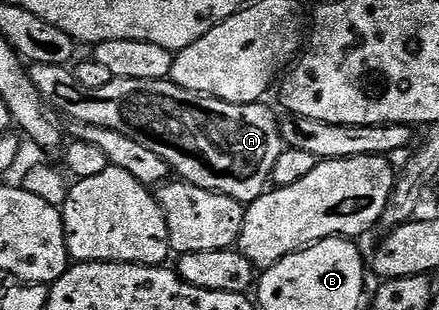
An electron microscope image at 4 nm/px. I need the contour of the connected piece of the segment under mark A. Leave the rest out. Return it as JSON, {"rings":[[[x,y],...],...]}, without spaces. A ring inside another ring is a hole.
{"rings":[[[33,65],[30,77],[41,99],[51,109],[53,106],[57,115],[65,114],[66,117],[73,118],[73,123],[82,126],[101,126],[114,132],[122,132],[122,136],[130,136],[130,140],[138,140],[138,144],[143,144],[150,148],[150,152],[162,156],[169,168],[180,173],[177,175],[183,181],[198,188],[225,194],[245,204],[258,200],[269,189],[275,164],[286,149],[280,139],[277,115],[272,115],[271,108],[260,102],[223,102],[217,98],[209,98],[206,94],[195,94],[186,88],[178,88],[170,80],[151,82],[114,78],[110,84],[106,84],[106,88],[91,90],[78,84],[75,73],[68,66]]]}

